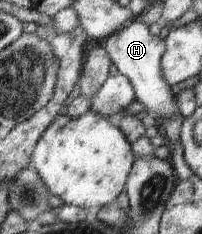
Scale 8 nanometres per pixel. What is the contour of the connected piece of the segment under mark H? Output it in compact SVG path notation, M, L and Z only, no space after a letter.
M136 20L130 26L124 26L118 32L108 35L102 46L109 55L111 64L118 68L118 73L128 78L136 100L144 105L147 113L160 118L162 123L180 113L180 106L176 102L177 94L173 92L170 82L162 78L160 69L160 62L165 52L165 40L150 34L148 26Z

